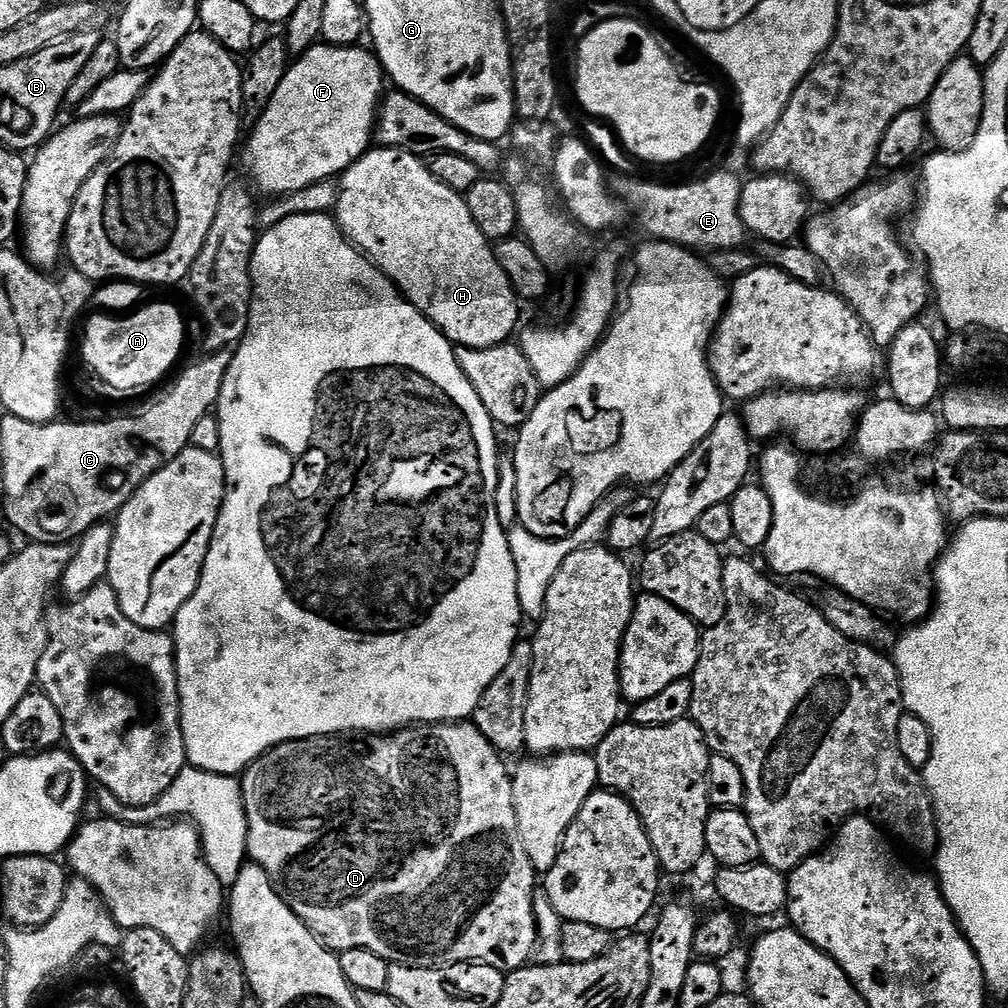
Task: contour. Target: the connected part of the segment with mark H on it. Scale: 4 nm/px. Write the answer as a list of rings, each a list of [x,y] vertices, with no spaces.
[[[373,147],[371,150],[365,152],[362,158],[355,160],[355,162],[342,173],[338,180],[338,187],[340,197],[334,209],[334,219],[336,223],[340,225],[341,232],[348,237],[348,241],[351,242],[351,244],[356,245],[357,249],[363,252],[364,255],[400,289],[400,293],[404,295],[446,339],[451,340],[453,345],[461,348],[489,348],[490,346],[498,346],[499,344],[513,339],[514,333],[517,331],[516,323],[520,320],[520,307],[522,307],[522,304],[515,290],[510,286],[510,282],[506,278],[502,266],[498,266],[493,245],[482,234],[482,230],[478,230],[474,218],[470,218],[470,210],[466,206],[463,195],[459,192],[455,192],[450,186],[446,186],[438,178],[434,178],[434,174],[428,169],[427,163],[425,163],[421,157],[415,156],[414,153],[407,152],[401,148]]]

